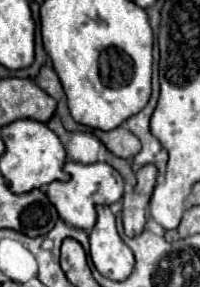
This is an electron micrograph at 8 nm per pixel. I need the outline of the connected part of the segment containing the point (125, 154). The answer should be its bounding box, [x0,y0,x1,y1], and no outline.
[93,124,139,158]

